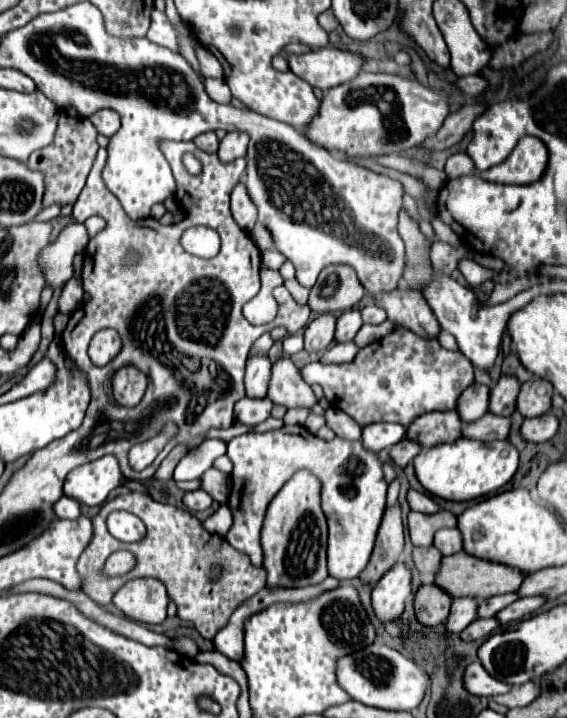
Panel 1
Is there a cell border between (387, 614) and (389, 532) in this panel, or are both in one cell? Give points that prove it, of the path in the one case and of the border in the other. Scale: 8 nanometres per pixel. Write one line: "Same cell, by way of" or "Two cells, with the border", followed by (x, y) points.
Two cells, with the border (373, 586), (386, 573), (389, 573), (394, 565), (400, 562)

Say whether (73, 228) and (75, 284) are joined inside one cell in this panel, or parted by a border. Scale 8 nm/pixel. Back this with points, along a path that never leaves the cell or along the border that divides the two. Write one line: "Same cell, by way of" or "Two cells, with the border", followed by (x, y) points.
Two cells, with the border (61, 289), (74, 276), (73, 260), (75, 259), (75, 256), (77, 256), (79, 252), (83, 253)

